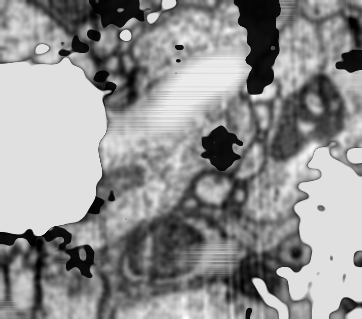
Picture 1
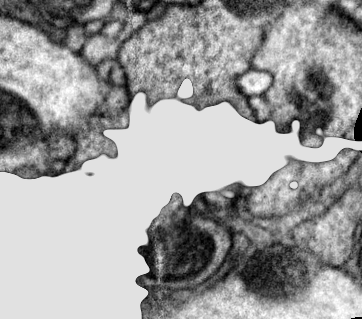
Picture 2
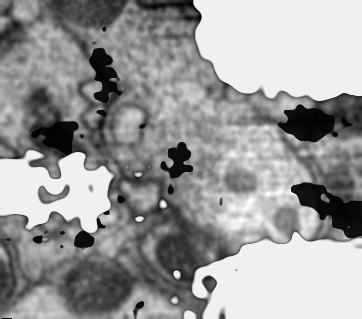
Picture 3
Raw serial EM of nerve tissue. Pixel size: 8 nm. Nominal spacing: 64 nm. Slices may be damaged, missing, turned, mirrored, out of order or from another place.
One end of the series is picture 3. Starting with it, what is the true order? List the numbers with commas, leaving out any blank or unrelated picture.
3, 2, 1

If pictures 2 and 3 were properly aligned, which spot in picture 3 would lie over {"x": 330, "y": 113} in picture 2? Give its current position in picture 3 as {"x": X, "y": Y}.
{"x": 27, "y": 129}

